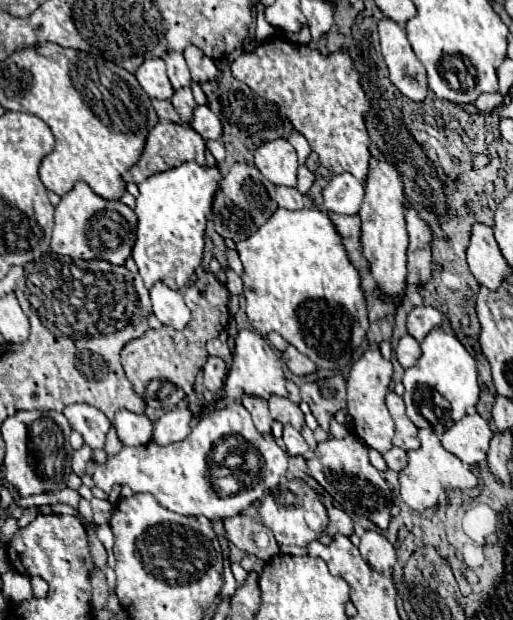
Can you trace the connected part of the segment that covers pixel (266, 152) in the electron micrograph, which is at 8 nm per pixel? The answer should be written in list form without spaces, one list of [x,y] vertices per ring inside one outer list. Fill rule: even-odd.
[[[280,137],[274,141],[264,141],[254,151],[254,165],[274,185],[296,187],[298,157],[296,157],[294,147],[286,139]]]

